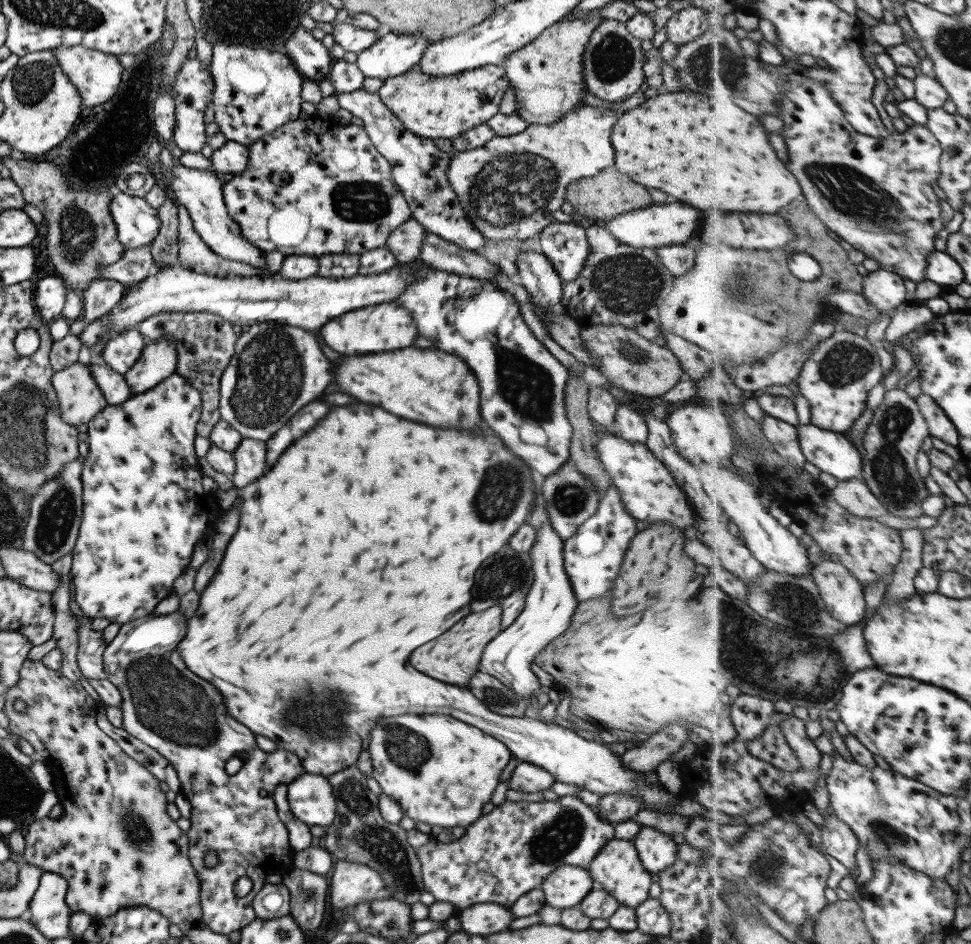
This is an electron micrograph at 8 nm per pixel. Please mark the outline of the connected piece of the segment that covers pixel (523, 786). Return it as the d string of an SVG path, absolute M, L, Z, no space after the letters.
M521 761L511 772L511 777L507 780L507 788L521 792L539 792L539 790L547 790L555 782L547 770Z

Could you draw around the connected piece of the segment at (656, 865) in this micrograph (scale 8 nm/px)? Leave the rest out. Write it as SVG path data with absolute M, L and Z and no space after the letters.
M641 826L631 841L643 868L650 874L657 874L675 861L674 839L655 828Z

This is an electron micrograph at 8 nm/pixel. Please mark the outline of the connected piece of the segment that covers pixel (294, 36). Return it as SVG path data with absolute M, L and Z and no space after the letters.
M295 27L285 41L285 48L284 54L304 78L316 81L326 78L333 59L321 41L311 35L311 31Z

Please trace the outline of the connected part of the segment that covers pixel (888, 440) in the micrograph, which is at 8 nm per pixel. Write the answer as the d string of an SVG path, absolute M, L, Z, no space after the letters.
M903 388L885 392L883 402L874 410L875 416L870 428L867 428L863 446L866 449L865 467L862 477L873 494L885 504L887 512L901 518L923 516L921 504L931 495L924 478L917 472L917 456L923 448L927 436L932 436L930 424L923 416L916 400Z

